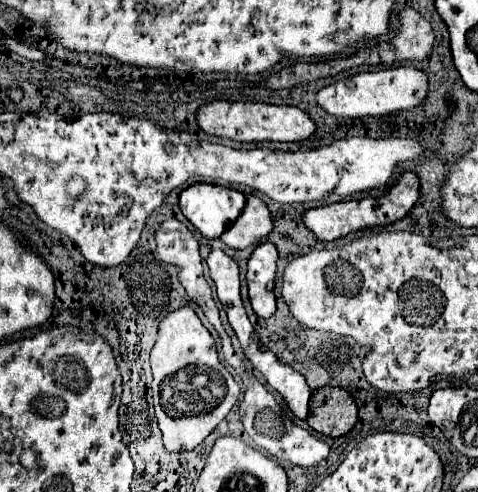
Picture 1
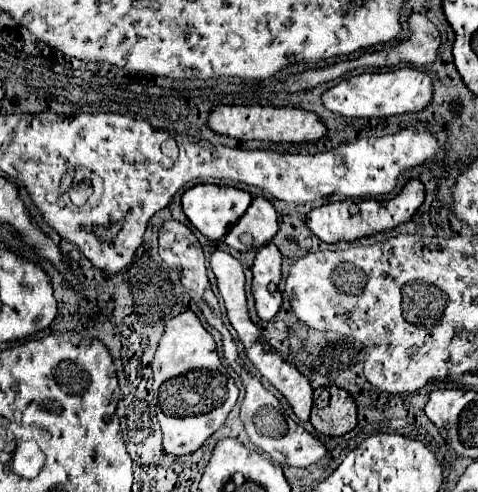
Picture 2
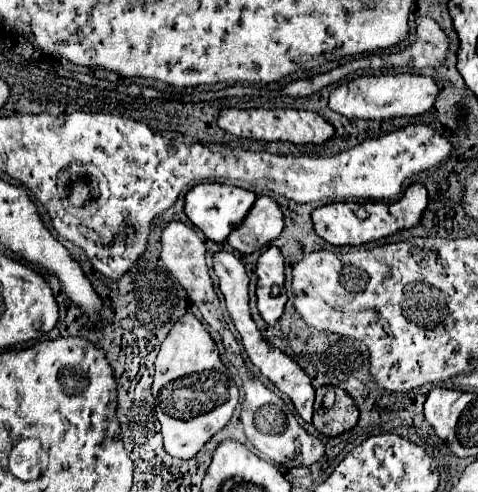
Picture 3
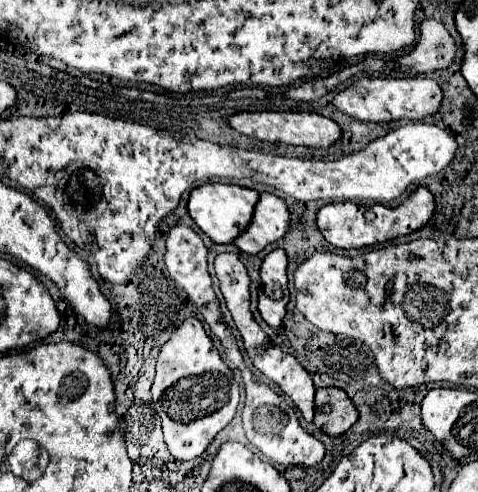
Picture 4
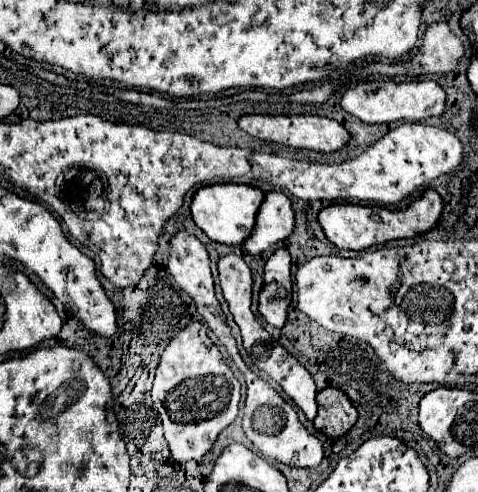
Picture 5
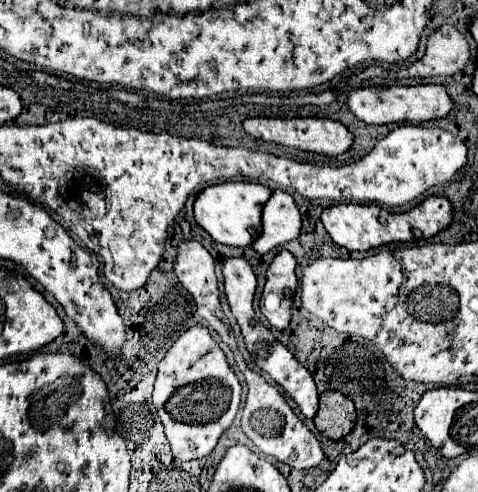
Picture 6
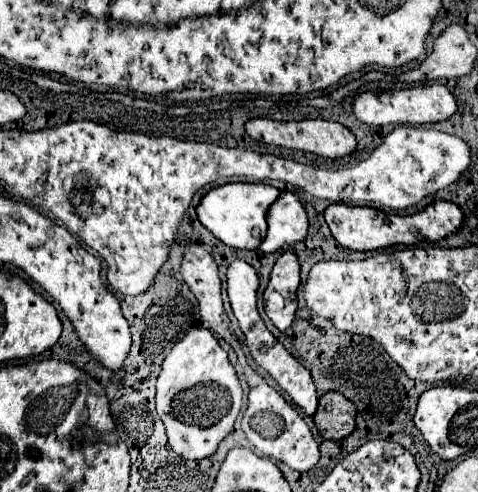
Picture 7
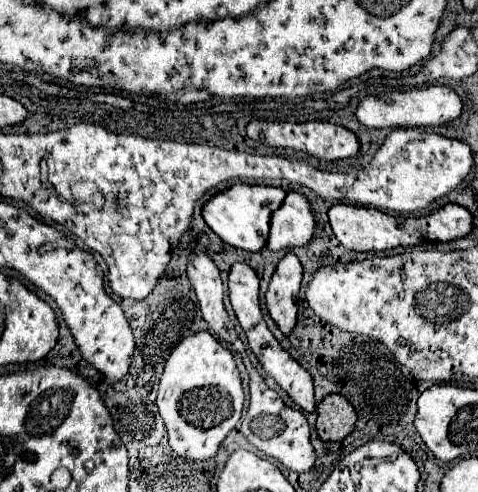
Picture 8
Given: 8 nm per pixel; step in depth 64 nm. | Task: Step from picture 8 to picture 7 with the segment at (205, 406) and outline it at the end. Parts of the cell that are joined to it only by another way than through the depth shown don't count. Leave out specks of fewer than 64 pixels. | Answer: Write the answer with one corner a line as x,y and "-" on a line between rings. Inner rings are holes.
192,328
160,366
156,382
156,410
168,434
170,448
184,460
202,460
216,452
220,440
232,430
240,412
242,386
228,354
208,328

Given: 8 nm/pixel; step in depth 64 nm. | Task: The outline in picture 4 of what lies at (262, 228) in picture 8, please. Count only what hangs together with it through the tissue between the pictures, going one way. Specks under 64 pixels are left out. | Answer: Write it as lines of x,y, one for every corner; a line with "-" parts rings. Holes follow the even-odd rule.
202,184
190,192
188,198
188,214
196,222
196,226
216,244
228,244
232,242
252,220
254,206
258,202
260,194
234,186
234,184

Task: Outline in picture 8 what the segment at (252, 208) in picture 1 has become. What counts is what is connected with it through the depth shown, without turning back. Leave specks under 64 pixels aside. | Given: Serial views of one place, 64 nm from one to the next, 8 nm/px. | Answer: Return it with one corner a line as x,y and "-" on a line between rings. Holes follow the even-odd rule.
288,192
284,204
272,212
268,250
290,250
306,246
314,234
314,216
308,200
298,192

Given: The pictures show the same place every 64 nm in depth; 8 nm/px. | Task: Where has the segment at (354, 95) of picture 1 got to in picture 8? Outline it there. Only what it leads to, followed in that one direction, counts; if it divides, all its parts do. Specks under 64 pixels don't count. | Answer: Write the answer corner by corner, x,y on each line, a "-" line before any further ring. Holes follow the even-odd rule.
432,84
426,88
410,90
410,92
394,92
386,96
364,96
358,102
356,118
360,124
368,128
420,128
420,126
442,126
462,112
462,100
450,86

